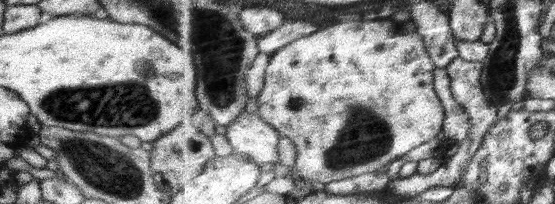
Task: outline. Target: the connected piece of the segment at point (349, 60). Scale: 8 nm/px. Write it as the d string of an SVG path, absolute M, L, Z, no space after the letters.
M368 17L362 22L348 21L348 23L338 23L338 25L329 26L317 33L308 35L308 37L304 37L302 40L287 45L287 47L280 49L280 51L271 56L266 86L264 87L264 92L259 96L259 109L256 113L262 116L262 119L277 127L283 137L289 137L295 141L299 149L296 167L298 173L296 176L311 183L320 182L327 184L378 172L379 169L386 167L386 165L393 165L397 159L408 155L416 147L428 143L436 136L443 135L447 111L435 88L435 74L439 67L430 54L429 47L426 44L426 37L422 36L420 31L412 35L406 34L404 28L405 23L397 22L390 17L386 19Z

